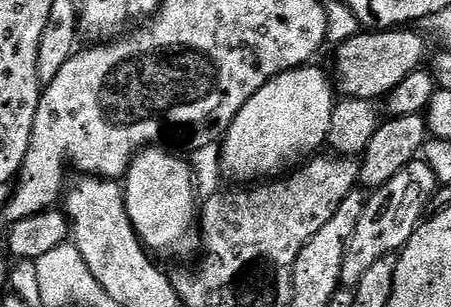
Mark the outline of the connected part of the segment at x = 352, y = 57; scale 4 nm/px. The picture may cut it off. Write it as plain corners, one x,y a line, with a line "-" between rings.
382,28
377,32
379,34
359,32
336,46
336,52
338,52
338,82
336,78
336,90
339,95
348,98
385,99
386,95
392,92
392,88
396,88
396,84
400,84
400,80
404,80
404,76
408,76
414,70
419,69
427,61
426,43
428,42
417,29

